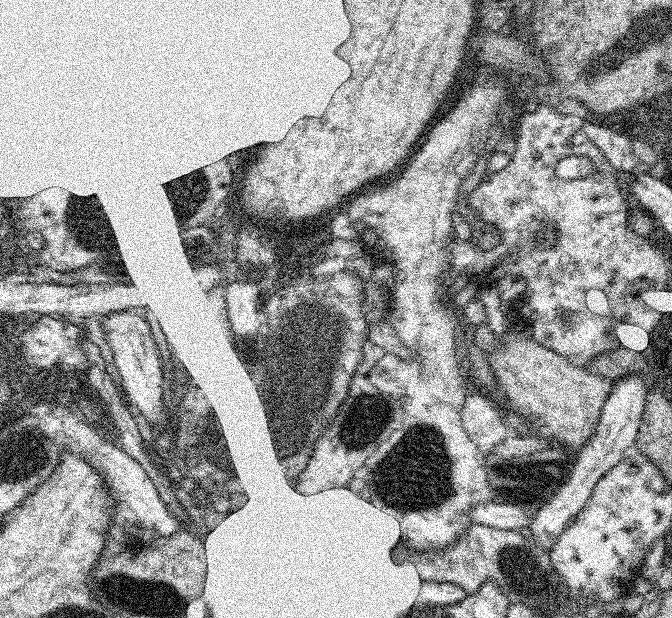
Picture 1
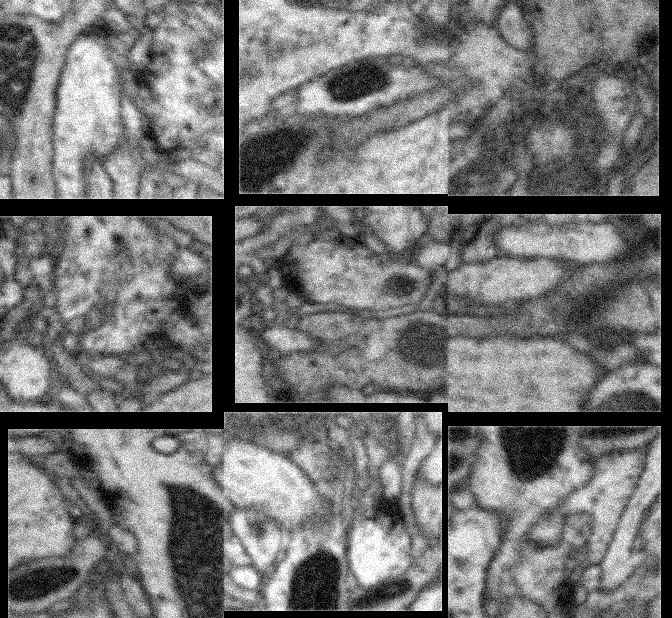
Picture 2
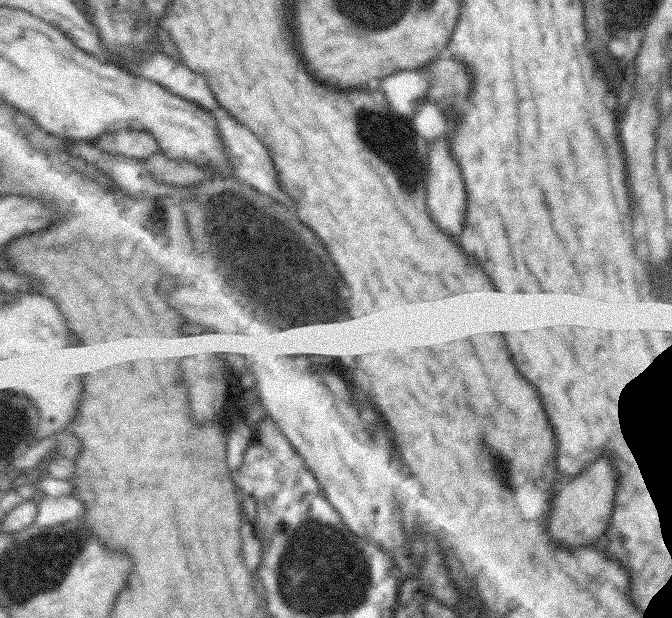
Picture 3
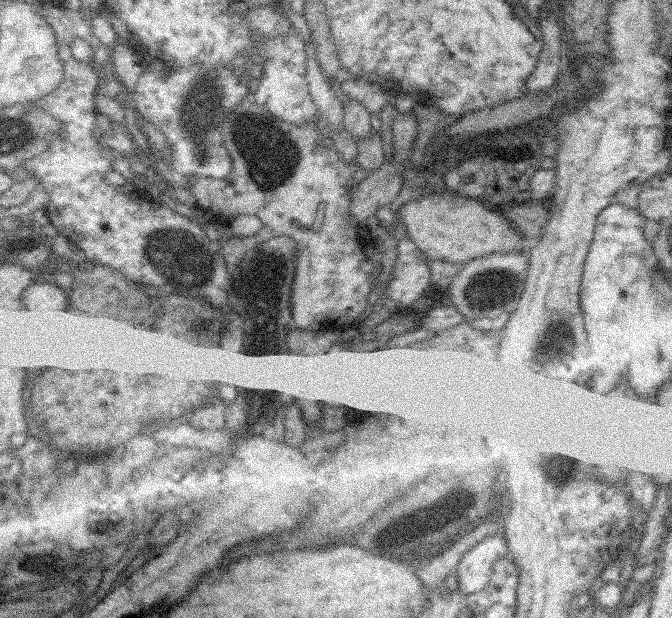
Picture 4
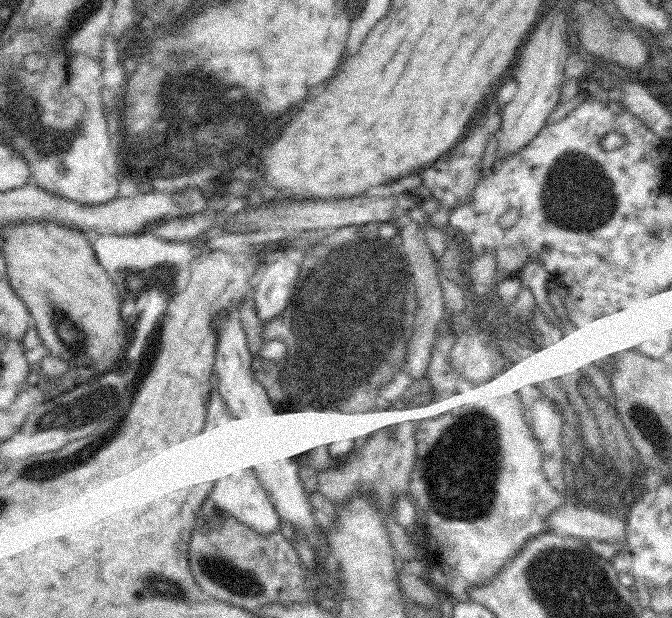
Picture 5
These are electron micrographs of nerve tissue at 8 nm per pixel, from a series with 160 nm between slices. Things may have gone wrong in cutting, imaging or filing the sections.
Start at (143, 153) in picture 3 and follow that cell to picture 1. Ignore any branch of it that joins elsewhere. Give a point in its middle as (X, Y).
(139, 508)

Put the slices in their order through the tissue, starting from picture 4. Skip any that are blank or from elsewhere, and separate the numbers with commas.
4, 2, 1, 5, 3

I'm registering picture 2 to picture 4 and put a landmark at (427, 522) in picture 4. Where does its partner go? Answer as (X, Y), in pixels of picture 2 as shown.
(613, 281)

